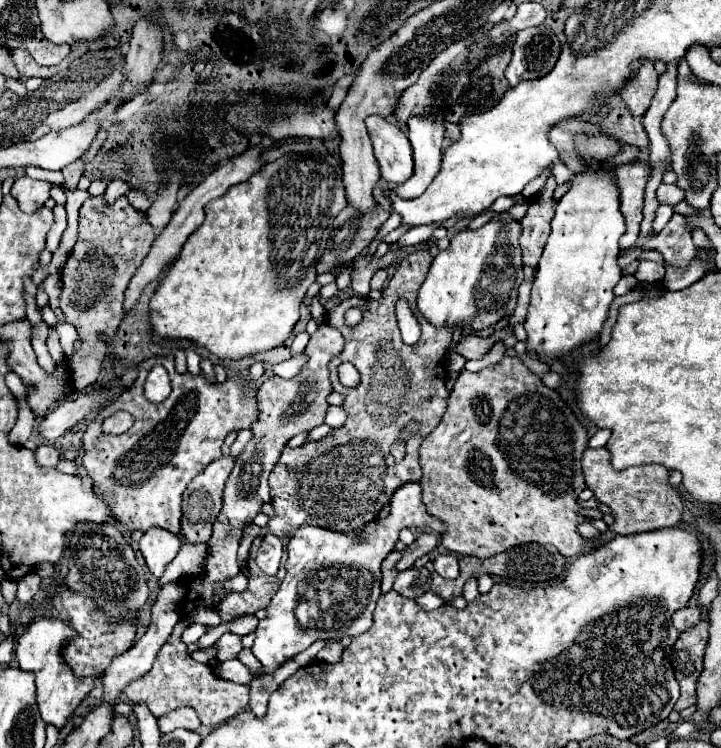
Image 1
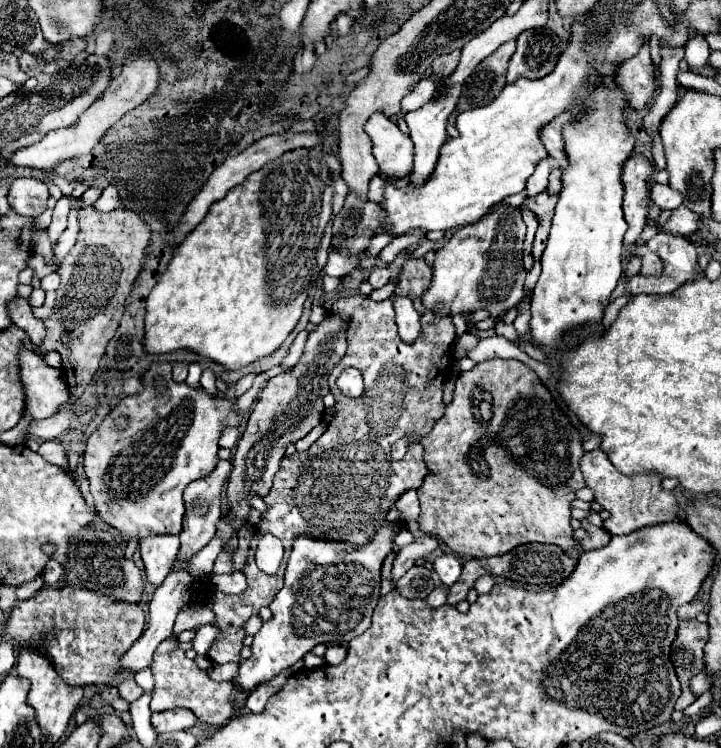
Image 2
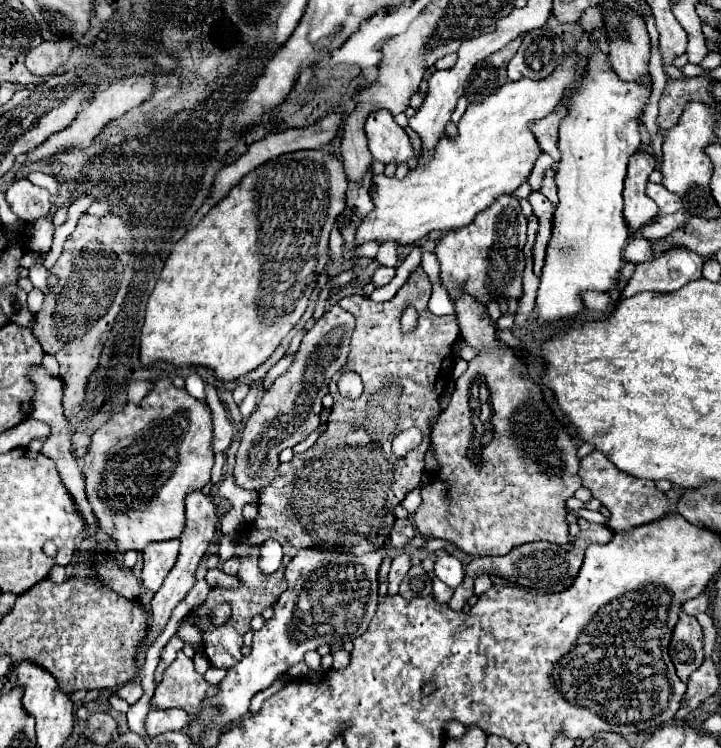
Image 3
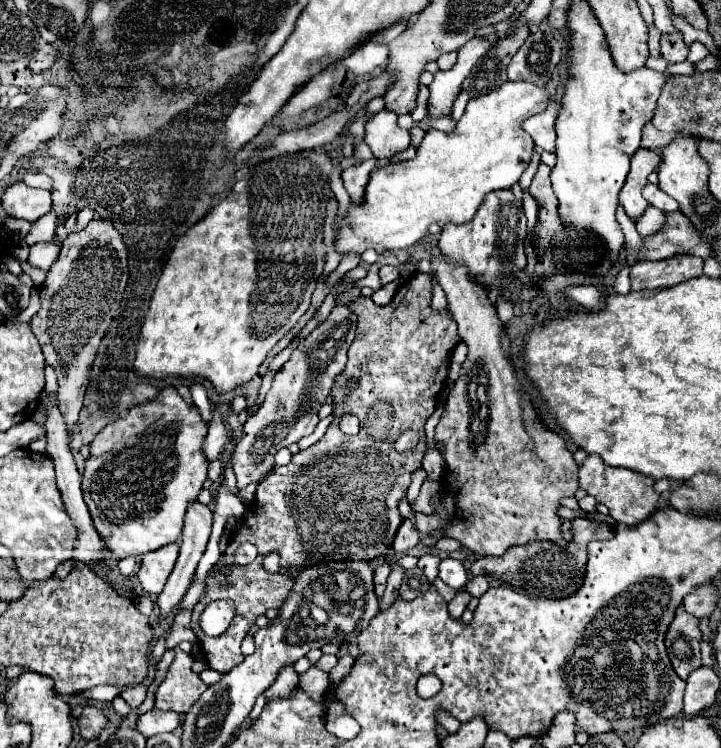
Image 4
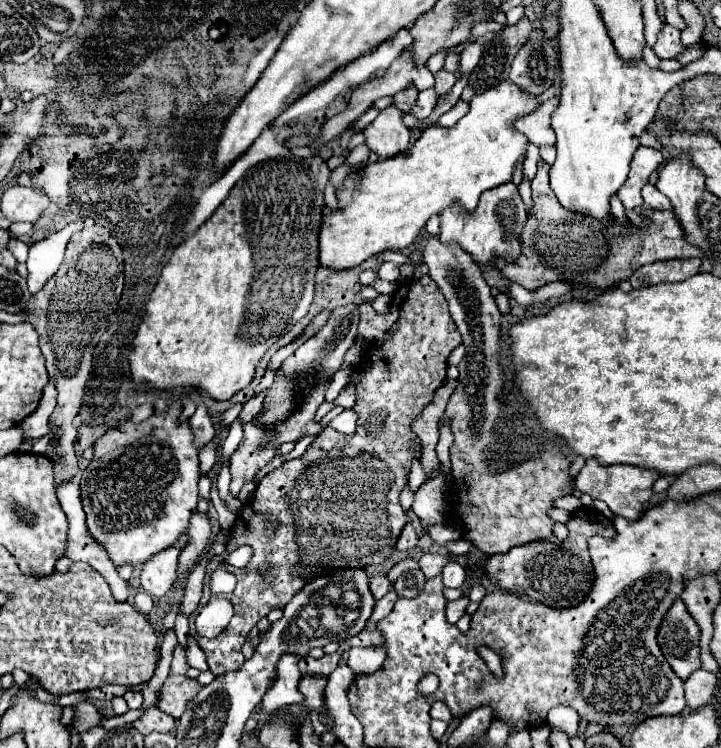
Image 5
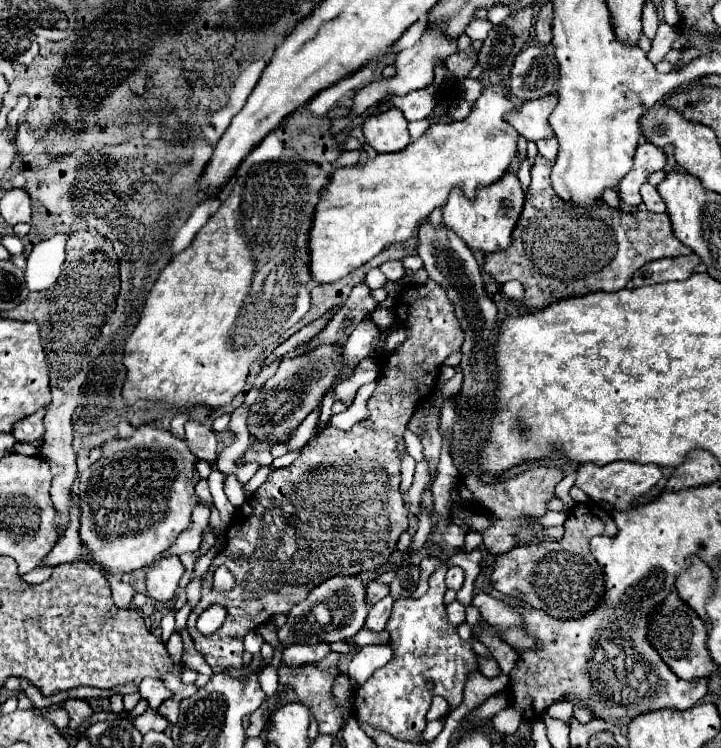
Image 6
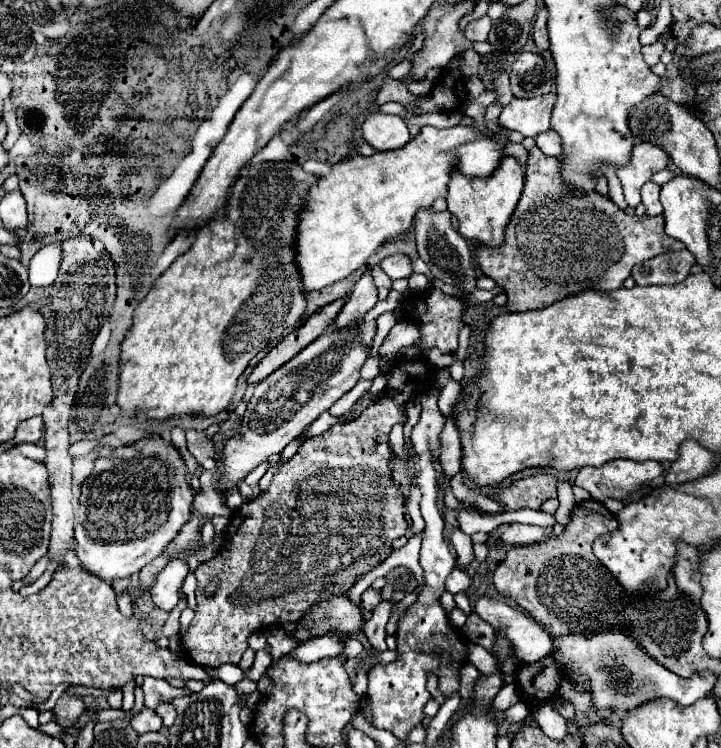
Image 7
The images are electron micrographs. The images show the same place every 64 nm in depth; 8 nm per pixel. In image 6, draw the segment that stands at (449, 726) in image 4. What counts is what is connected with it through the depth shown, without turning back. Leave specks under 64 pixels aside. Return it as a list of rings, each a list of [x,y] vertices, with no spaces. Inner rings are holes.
[[[436,696],[436,698],[432,700],[432,706],[430,706],[428,714],[426,714],[426,720],[440,720],[440,718],[446,718],[448,712],[450,712],[448,702],[446,702],[444,698]]]

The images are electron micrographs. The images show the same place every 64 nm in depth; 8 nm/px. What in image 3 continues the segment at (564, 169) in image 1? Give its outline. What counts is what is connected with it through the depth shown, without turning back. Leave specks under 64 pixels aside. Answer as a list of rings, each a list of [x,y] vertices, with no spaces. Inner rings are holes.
[[[548,170],[546,172],[546,180],[544,180],[544,186],[540,188],[540,192],[556,206],[558,204],[558,188],[556,188],[556,182],[554,182],[554,170]]]

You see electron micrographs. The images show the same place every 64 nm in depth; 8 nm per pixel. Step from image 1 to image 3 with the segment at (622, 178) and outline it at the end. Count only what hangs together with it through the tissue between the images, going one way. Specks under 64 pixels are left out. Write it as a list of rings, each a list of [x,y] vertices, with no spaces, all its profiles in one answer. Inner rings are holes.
[[[636,152],[630,158],[623,190],[623,216],[628,222],[630,236],[634,236],[642,228],[642,224],[646,224],[654,214],[658,214],[656,204],[646,196],[648,176],[654,168],[656,168],[656,158],[652,154]]]

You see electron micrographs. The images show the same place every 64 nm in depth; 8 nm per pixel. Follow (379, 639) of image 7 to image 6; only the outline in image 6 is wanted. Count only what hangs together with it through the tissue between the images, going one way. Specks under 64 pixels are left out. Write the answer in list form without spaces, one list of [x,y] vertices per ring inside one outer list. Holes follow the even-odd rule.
[[[388,594],[386,598],[382,598],[376,606],[370,608],[370,614],[366,618],[366,628],[374,630],[374,632],[382,632],[384,630],[384,624],[392,612],[392,604],[394,604],[394,598]]]

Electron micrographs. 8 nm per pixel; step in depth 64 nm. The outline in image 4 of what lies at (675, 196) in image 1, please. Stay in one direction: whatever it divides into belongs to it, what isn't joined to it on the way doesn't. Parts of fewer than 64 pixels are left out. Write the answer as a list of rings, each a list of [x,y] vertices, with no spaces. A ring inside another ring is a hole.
[[[646,184],[644,186],[644,198],[654,206],[654,208],[658,208],[658,210],[662,210],[662,212],[676,212],[676,210],[680,210],[680,204],[676,204],[676,200],[672,200],[666,192],[662,192],[656,184]]]

